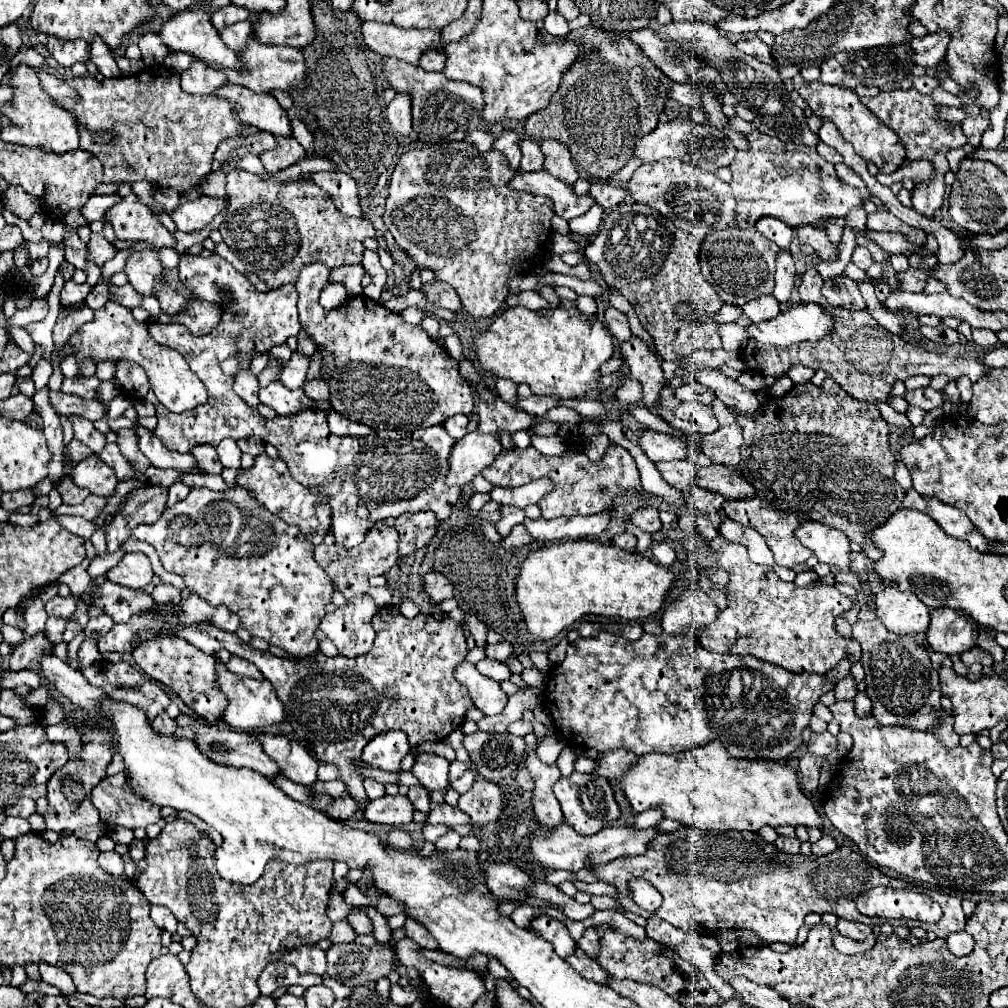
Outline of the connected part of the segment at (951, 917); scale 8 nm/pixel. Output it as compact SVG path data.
M934 891L932 898L942 906L942 920L937 923L922 923L915 920L908 919L886 919L885 923L892 927L921 927L926 931L932 931L938 938L946 938L950 932L956 932L956 930L964 930L964 924L966 924L966 914L962 910L962 900L958 896L950 896L950 894L942 891Z

